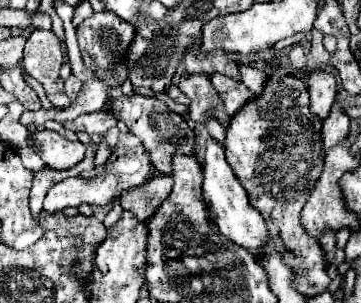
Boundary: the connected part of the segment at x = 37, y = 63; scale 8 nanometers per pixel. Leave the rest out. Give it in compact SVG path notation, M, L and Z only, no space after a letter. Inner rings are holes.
M53 30L31 32L25 44L23 64L25 72L45 88L45 94L55 108L65 110L71 106L71 98L59 88L63 54L59 48L59 38Z

